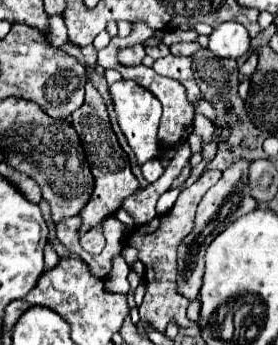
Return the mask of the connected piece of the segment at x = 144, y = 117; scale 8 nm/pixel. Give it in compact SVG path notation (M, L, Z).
M123 79L109 85L109 95L111 95L111 101L113 101L117 123L119 123L121 131L125 133L129 147L133 149L133 153L137 157L137 163L143 165L149 159L159 157L161 151L159 151L159 145L157 145L157 127L159 127L159 119L161 119L161 103L157 103L155 95L151 95L149 91L145 91L137 83L123 81Z

